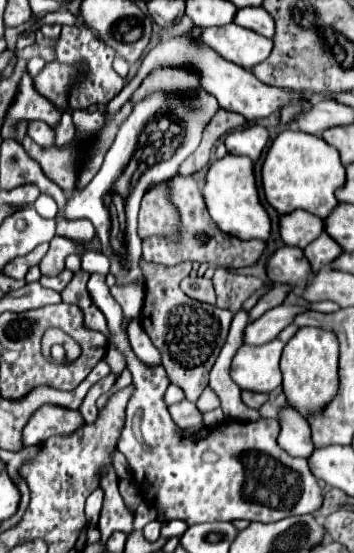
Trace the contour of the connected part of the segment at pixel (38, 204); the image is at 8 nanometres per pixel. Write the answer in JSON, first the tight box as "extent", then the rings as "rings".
{"extent":[33,193,57,217],"rings":[[[41,193],[39,199],[33,203],[33,207],[43,215],[43,217],[55,217],[57,215],[57,203],[53,197]]]}

